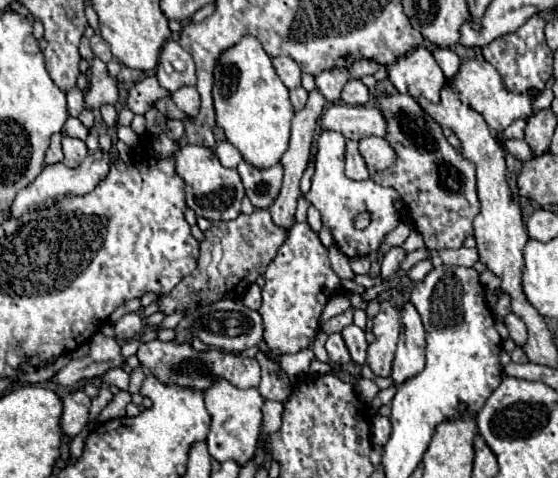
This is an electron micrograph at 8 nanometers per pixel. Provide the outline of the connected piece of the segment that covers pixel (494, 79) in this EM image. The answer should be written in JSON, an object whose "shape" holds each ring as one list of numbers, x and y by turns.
{"shape":[[463,60,459,74,455,78,451,78,449,84,459,92,463,102,467,102,479,114,485,116,491,132,503,132,517,118,527,120,533,112,533,100,541,94,541,90,527,90,521,94,509,92,503,84,501,74,487,60]]}

